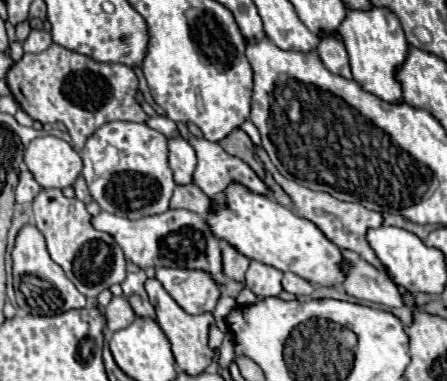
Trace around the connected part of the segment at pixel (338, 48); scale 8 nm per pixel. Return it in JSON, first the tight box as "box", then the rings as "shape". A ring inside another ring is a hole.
{"box":[316,33,352,79],"shape":[[[330,33],[330,35],[322,37],[316,49],[318,49],[320,59],[324,61],[326,69],[330,69],[336,75],[352,79],[350,65],[348,65],[348,53],[344,49],[344,43],[336,37],[336,33]]]}

